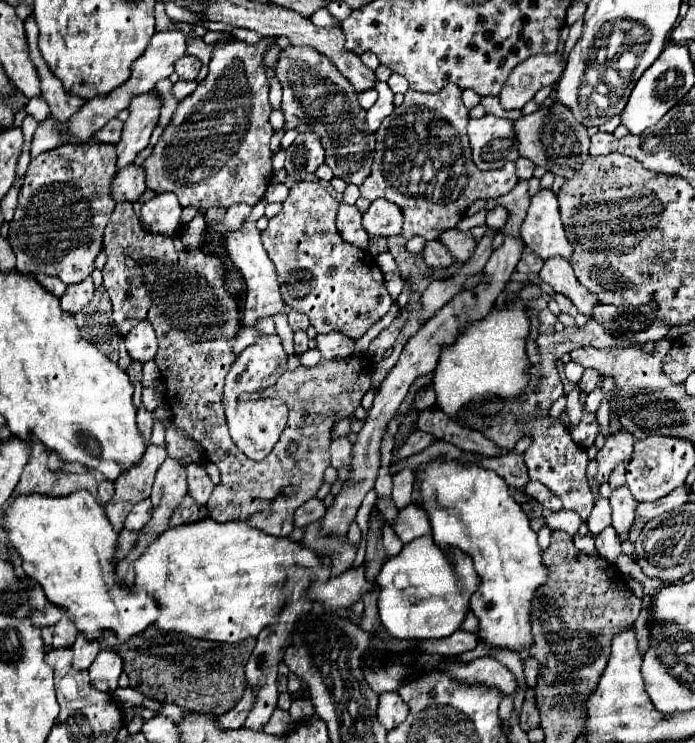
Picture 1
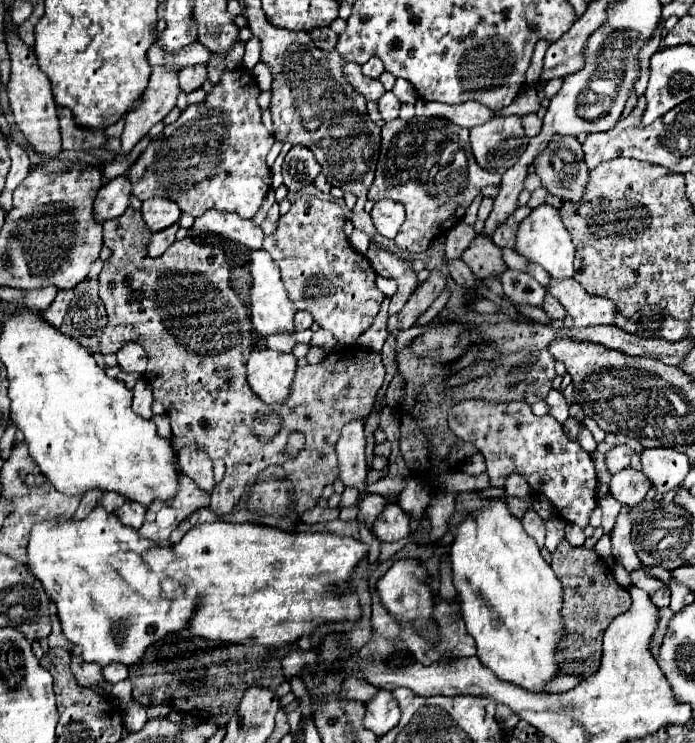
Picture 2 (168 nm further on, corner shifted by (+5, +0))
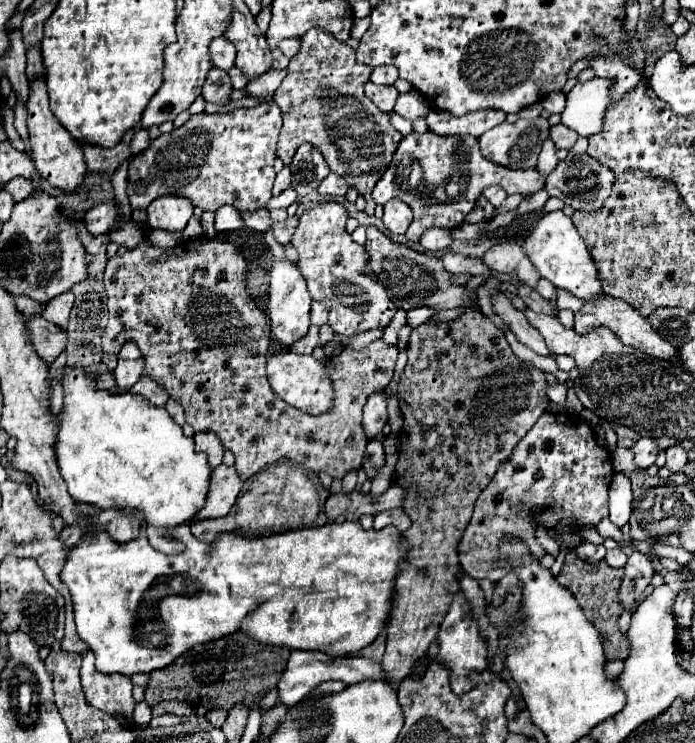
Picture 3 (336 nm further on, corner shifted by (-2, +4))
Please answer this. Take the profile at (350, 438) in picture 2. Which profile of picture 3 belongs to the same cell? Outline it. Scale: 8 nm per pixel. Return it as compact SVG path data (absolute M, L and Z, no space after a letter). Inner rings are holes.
M383 392L371 394L363 408L363 430L369 440L373 440L387 424L387 400L381 394Z

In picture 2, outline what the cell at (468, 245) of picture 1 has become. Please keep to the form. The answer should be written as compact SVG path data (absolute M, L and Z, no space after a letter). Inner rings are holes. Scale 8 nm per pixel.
M476 236L472 246L464 250L462 260L470 266L478 280L484 280L492 274L500 276L504 270L508 270L508 266L502 260L502 250L494 246L488 236Z

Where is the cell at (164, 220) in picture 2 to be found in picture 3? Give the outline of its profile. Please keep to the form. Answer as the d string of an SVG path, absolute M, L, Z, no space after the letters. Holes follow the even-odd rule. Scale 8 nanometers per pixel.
M161 196L147 206L147 224L161 230L183 230L193 214L193 204L181 196Z

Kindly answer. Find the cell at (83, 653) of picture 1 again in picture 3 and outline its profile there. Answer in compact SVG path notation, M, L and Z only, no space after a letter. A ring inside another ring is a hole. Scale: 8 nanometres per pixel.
M91 652L83 654L81 684L85 698L91 706L115 716L121 722L131 722L135 700L131 696L131 680L123 674L101 674L95 670L95 658Z

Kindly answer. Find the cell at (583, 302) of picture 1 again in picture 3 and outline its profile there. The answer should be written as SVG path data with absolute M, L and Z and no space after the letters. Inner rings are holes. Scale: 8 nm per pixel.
M601 294L601 298L593 298L593 302L585 302L583 308L575 314L575 330L579 334L587 334L587 332L597 330L601 326L607 328L607 330L611 330L615 336L619 336L619 340L623 344L627 344L627 346L635 346L637 350L647 352L649 356L655 356L655 358L663 358L663 360L675 362L675 354L677 354L675 346L671 346L669 342L665 342L635 308L631 308L629 304L625 304L619 298Z

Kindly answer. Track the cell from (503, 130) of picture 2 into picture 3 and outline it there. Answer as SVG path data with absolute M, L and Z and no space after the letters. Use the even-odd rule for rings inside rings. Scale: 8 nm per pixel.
M543 116L531 118L531 120L517 120L517 122L503 122L501 126L495 126L493 130L487 130L481 138L481 154L499 164L499 166L507 166L511 170L517 168L535 168L537 164L537 156L541 152L541 144L543 140L549 136L549 122Z

